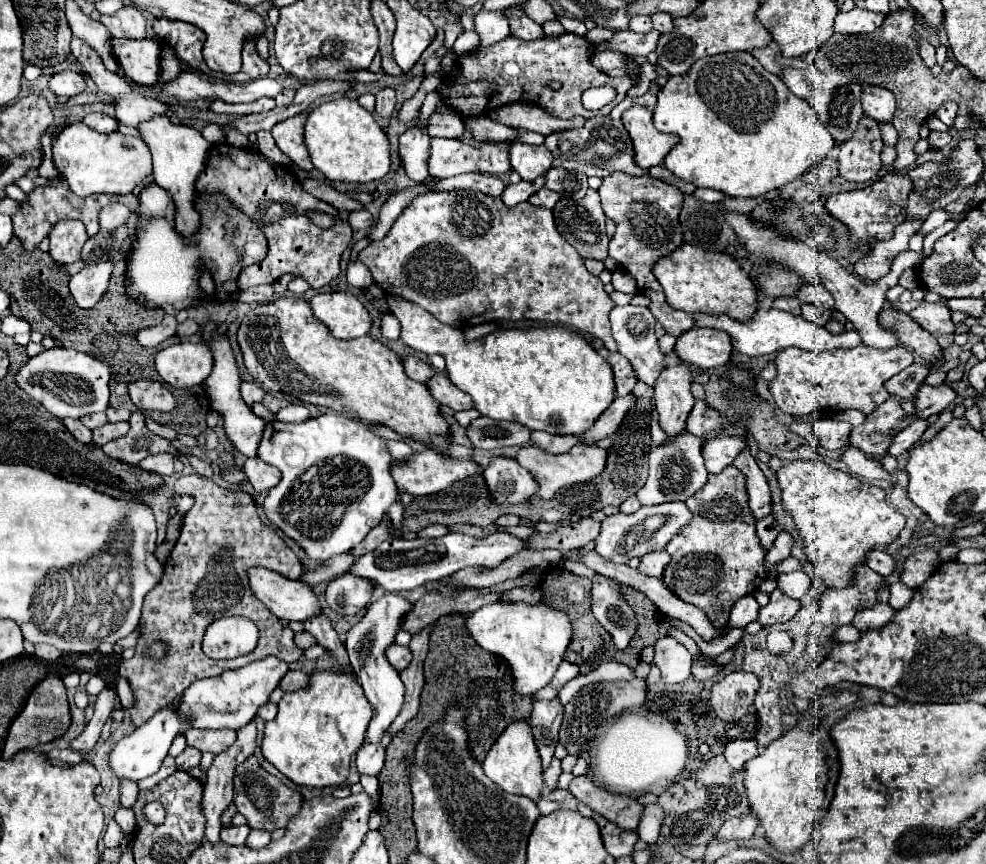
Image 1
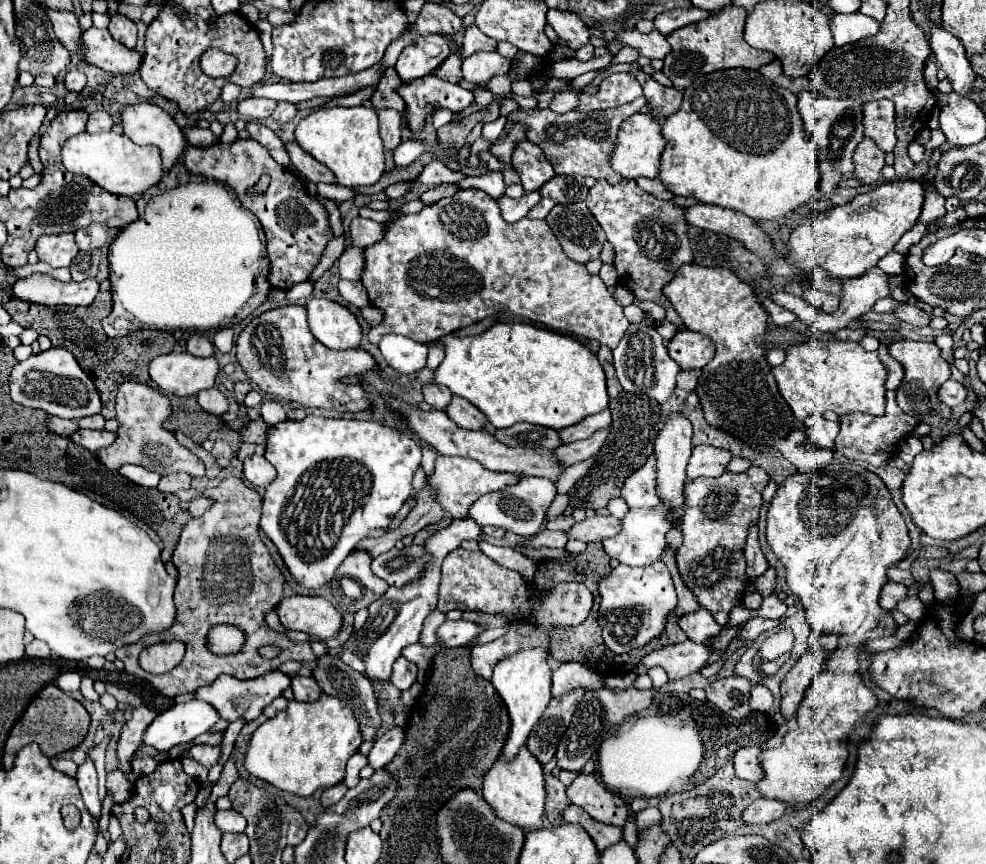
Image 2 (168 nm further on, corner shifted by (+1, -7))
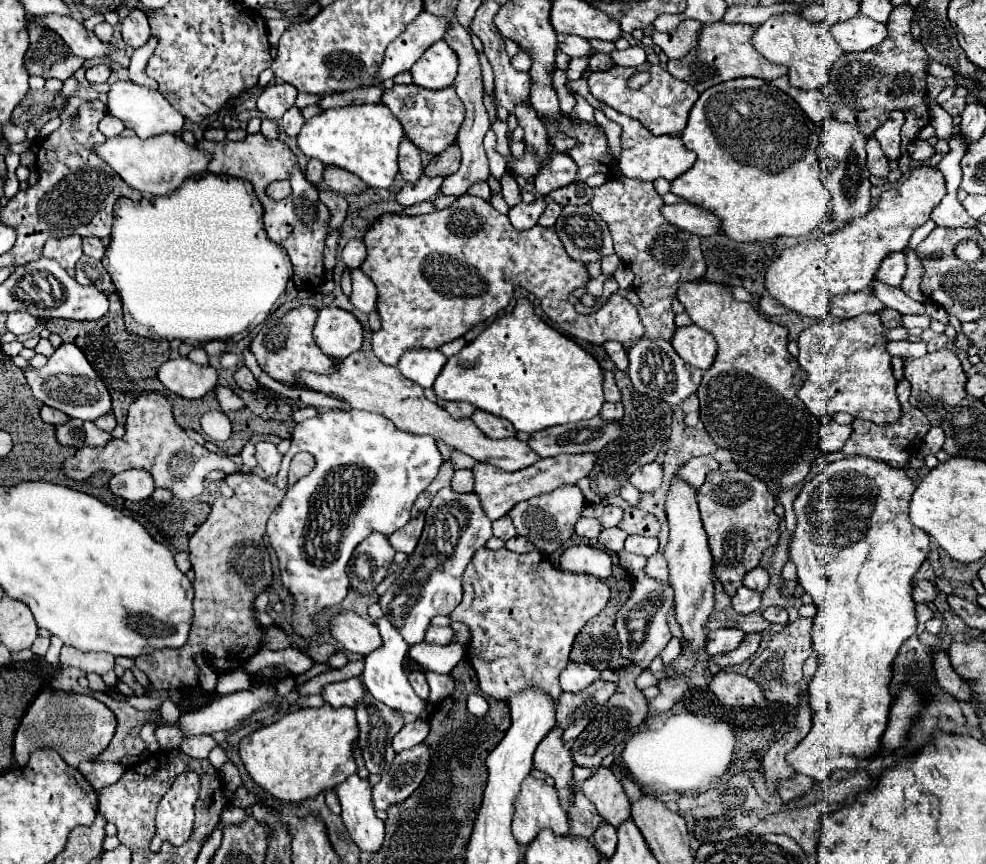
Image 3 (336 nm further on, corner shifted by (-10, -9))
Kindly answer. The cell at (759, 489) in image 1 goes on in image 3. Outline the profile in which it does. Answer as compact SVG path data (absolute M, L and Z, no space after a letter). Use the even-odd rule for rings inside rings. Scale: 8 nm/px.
M758 565L756 569L752 569L744 577L744 585L750 587L750 589L756 589L756 591L764 591L766 585L768 585L768 571L762 565Z

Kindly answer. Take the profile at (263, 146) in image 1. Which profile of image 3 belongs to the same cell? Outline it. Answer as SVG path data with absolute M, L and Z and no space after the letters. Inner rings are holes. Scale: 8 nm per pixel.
M262 119L262 129L260 129L260 133L262 133L266 139L278 139L278 137L280 137L278 125L276 125L274 121L270 121L270 119Z

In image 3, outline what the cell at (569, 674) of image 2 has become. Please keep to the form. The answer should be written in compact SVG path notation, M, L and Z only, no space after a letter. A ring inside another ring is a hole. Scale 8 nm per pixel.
M570 661L570 665L560 673L560 687L562 691L570 691L570 693L578 693L582 689L586 689L588 685L592 685L594 681L606 681L606 683L616 683L616 673L612 669L604 669L598 671L586 663L574 663Z

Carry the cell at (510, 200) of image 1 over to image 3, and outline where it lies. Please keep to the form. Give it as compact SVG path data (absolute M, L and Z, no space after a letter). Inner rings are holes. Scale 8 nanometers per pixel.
M538 197L530 205L528 203L518 203L516 207L512 207L508 217L510 217L510 221L516 229L530 229L538 223L538 217L544 213L544 209L546 209L546 199Z

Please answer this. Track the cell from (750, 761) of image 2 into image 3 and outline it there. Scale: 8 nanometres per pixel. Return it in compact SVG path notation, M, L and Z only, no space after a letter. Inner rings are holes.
M796 773L796 775L790 777L790 779L778 781L776 787L778 787L778 793L780 793L784 805L786 805L788 801L794 801L800 793L812 789L812 785L814 785L814 781L808 781L808 777L800 777L800 775Z

